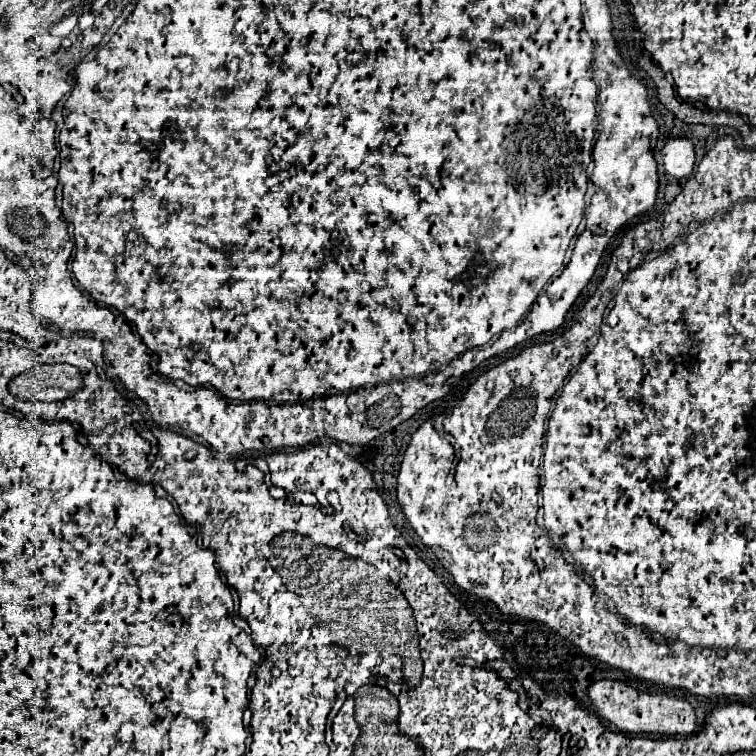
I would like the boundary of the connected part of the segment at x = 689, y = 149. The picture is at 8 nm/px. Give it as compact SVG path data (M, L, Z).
M672 139L662 149L662 161L668 175L674 179L690 177L694 169L694 147L688 139Z

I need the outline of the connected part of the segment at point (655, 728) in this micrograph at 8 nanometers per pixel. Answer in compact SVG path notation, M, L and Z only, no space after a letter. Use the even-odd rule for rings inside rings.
M602 679L590 685L588 695L592 699L592 705L596 707L598 717L628 735L632 733L632 735L652 735L652 737L662 737L662 735L686 737L692 735L696 729L696 715L686 699L640 693L622 681L610 681L610 679Z

